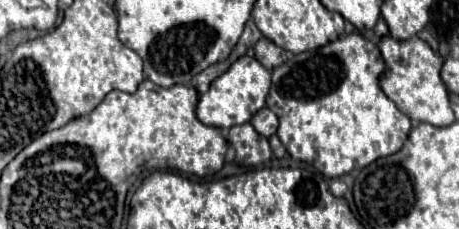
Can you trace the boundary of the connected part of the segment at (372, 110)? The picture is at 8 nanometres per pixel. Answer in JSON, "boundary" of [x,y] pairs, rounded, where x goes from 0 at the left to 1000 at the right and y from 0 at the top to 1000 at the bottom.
{"boundary":[[[782,144],[752,153],[686,223],[634,240],[621,284],[595,301],[582,467],[608,511],[603,590],[630,677],[638,694],[678,712],[708,773],[743,773],[773,729],[786,738],[826,686],[865,668],[895,581],[895,520],[874,493],[865,459],[834,406],[830,336],[839,310],[843,284],[826,231],[826,205]]]}

